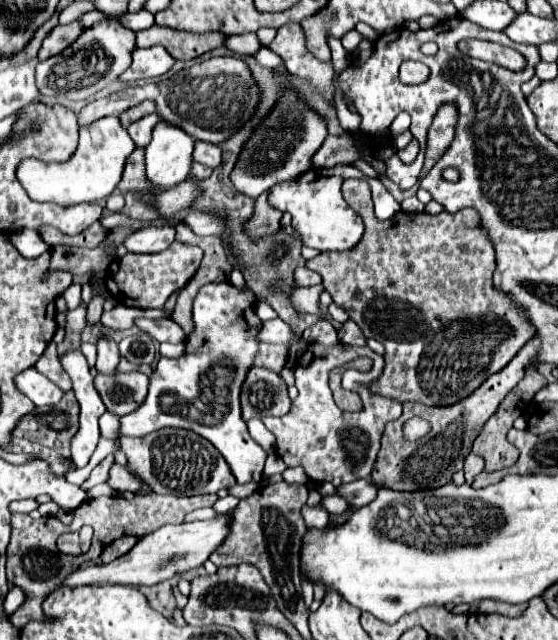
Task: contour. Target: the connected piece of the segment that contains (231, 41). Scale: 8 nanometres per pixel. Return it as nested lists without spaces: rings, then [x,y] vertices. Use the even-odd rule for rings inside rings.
[[[245,34],[245,36],[227,38],[225,46],[235,54],[255,54],[255,50],[261,48],[261,42],[259,42],[257,34]]]

